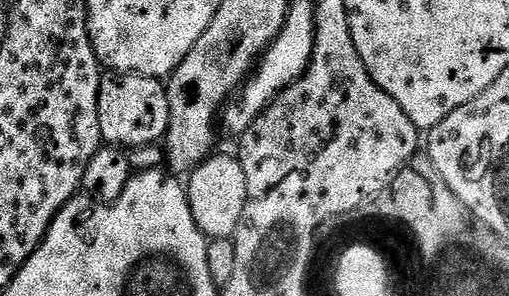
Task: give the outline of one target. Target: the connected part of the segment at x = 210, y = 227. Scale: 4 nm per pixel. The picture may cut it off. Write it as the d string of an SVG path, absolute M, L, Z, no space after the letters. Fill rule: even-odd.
M234 155L208 156L186 177L185 187L189 198L189 210L193 210L193 222L197 222L204 236L208 240L234 237L247 201L245 170L241 170L239 159Z

